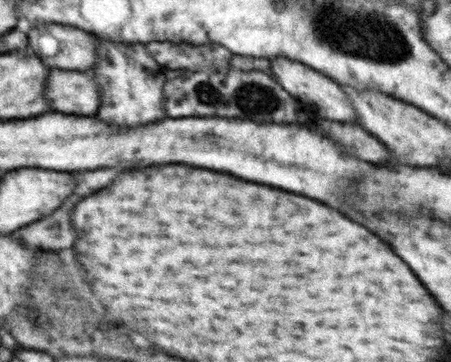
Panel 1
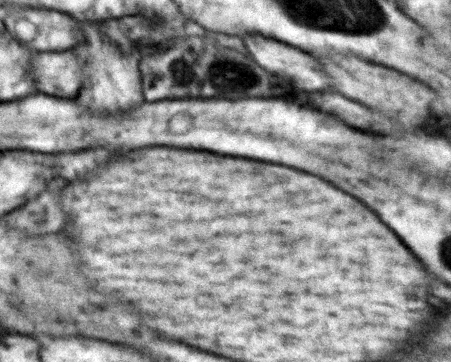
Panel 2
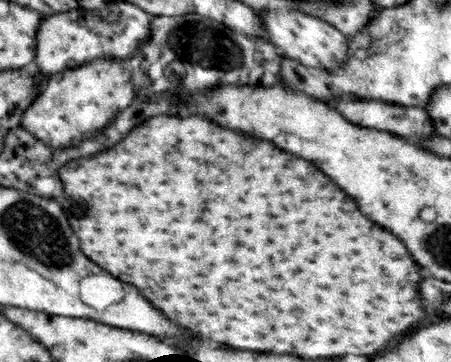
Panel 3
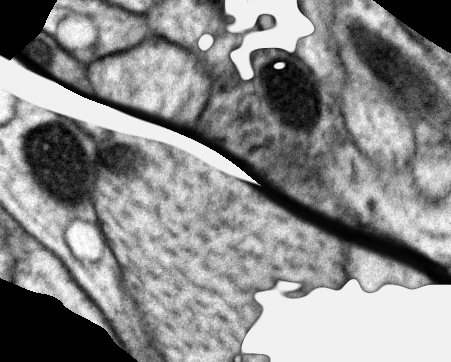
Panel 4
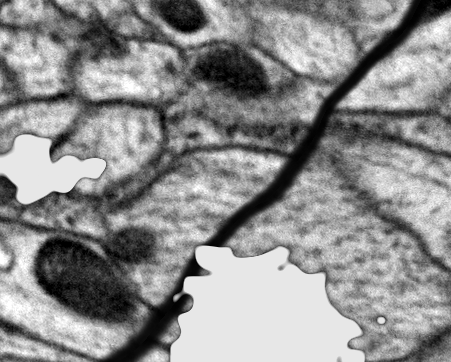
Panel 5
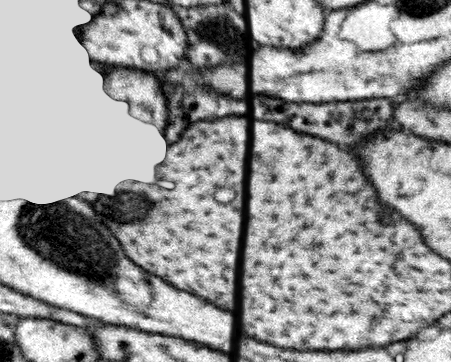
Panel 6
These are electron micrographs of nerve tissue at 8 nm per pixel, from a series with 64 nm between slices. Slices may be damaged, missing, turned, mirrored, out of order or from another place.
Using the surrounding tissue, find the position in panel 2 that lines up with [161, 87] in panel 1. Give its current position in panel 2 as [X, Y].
[136, 66]

